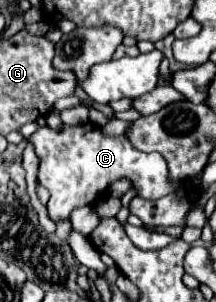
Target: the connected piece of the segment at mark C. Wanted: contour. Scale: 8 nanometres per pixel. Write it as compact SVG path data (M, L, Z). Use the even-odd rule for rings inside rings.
M95 124L81 126L61 126L57 130L39 128L29 142L33 142L37 156L43 160L39 168L39 182L51 194L47 212L51 220L69 218L71 210L77 206L93 204L95 198L105 194L111 182L119 178L129 178L133 188L141 198L157 200L175 192L181 184L171 184L167 176L167 162L159 154L143 154L135 150L125 136L103 136Z

